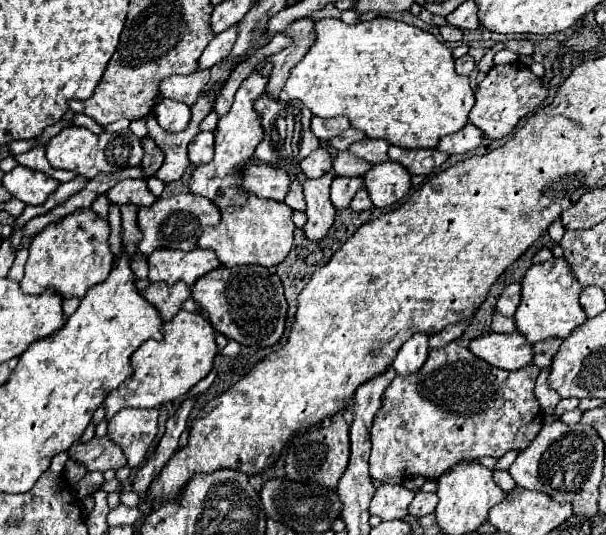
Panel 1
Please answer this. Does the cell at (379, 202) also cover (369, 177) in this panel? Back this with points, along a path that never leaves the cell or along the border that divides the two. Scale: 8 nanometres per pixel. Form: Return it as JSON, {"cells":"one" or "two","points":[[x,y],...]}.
{"cells":"one","points":[[374,193]]}

